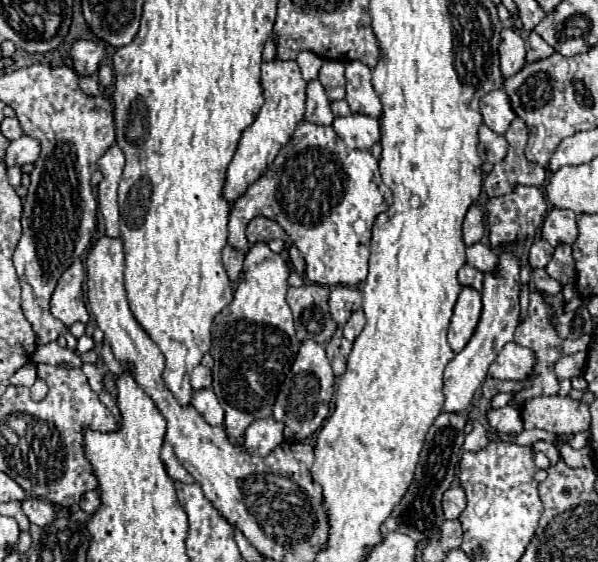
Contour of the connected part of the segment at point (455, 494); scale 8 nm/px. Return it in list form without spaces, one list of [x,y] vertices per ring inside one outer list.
[[[453,485],[443,495],[443,511],[447,519],[457,519],[467,505],[467,495],[461,485]]]

